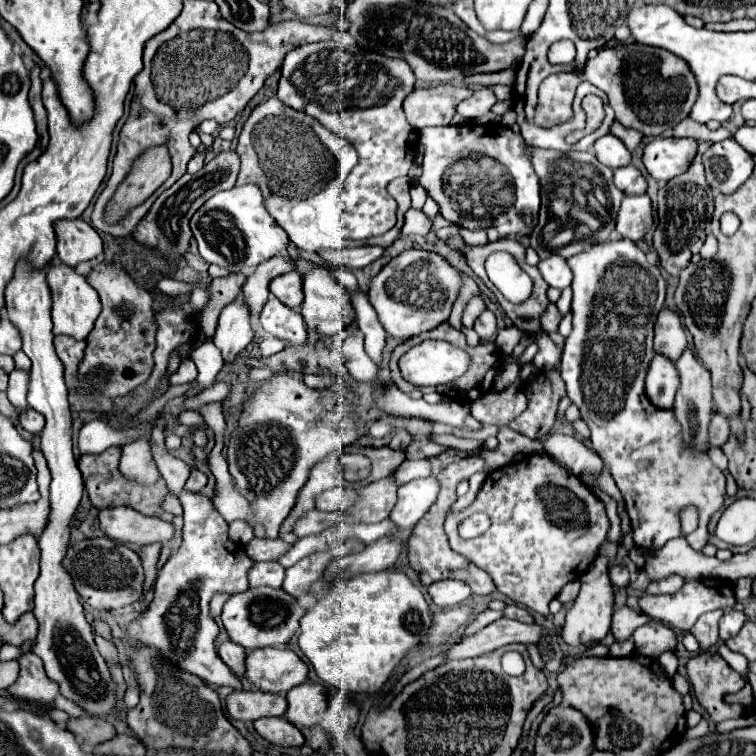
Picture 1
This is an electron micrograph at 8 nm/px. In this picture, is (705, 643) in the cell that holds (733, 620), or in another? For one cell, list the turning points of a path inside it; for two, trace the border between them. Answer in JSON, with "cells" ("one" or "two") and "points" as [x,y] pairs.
{"cells":"two","points":[[720,640],[719,625],[720,620],[724,615],[724,611]]}

